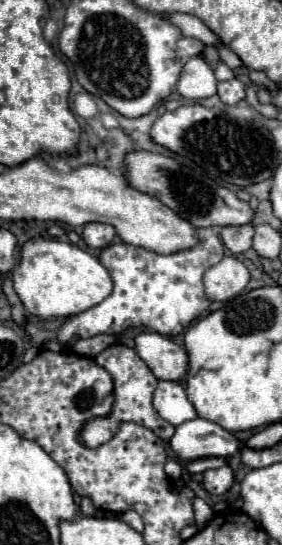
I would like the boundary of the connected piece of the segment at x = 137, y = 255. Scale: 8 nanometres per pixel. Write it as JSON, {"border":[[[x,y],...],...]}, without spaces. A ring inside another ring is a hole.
{"border":[[[197,229],[197,245],[185,251],[159,255],[135,245],[113,243],[99,255],[101,265],[113,279],[111,295],[99,305],[71,315],[59,327],[59,341],[67,345],[73,337],[89,339],[95,335],[119,335],[129,327],[147,327],[167,337],[175,337],[191,325],[193,319],[203,315],[211,301],[203,291],[203,273],[225,257],[225,247],[213,229]]]}

